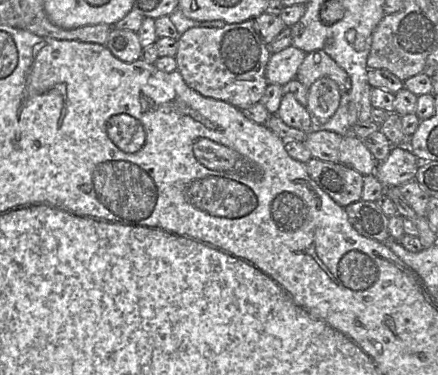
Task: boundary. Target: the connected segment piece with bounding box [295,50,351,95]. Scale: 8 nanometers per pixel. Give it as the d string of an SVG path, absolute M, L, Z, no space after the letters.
M323 50L307 53L298 68L295 79L306 88L309 88L316 80L322 77L334 80L339 86L341 95L351 88L351 79L347 72L338 66Z

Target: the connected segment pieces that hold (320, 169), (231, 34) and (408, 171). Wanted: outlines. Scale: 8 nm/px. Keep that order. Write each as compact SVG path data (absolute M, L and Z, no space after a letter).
M313 157L306 167L310 178L343 208L362 200L364 176L352 167Z
M254 20L222 28L190 28L177 38L176 70L200 95L227 102L240 110L260 102L267 85L269 46L255 29Z
M393 146L387 158L378 162L375 176L385 187L399 187L415 179L419 165L419 159L408 146Z

